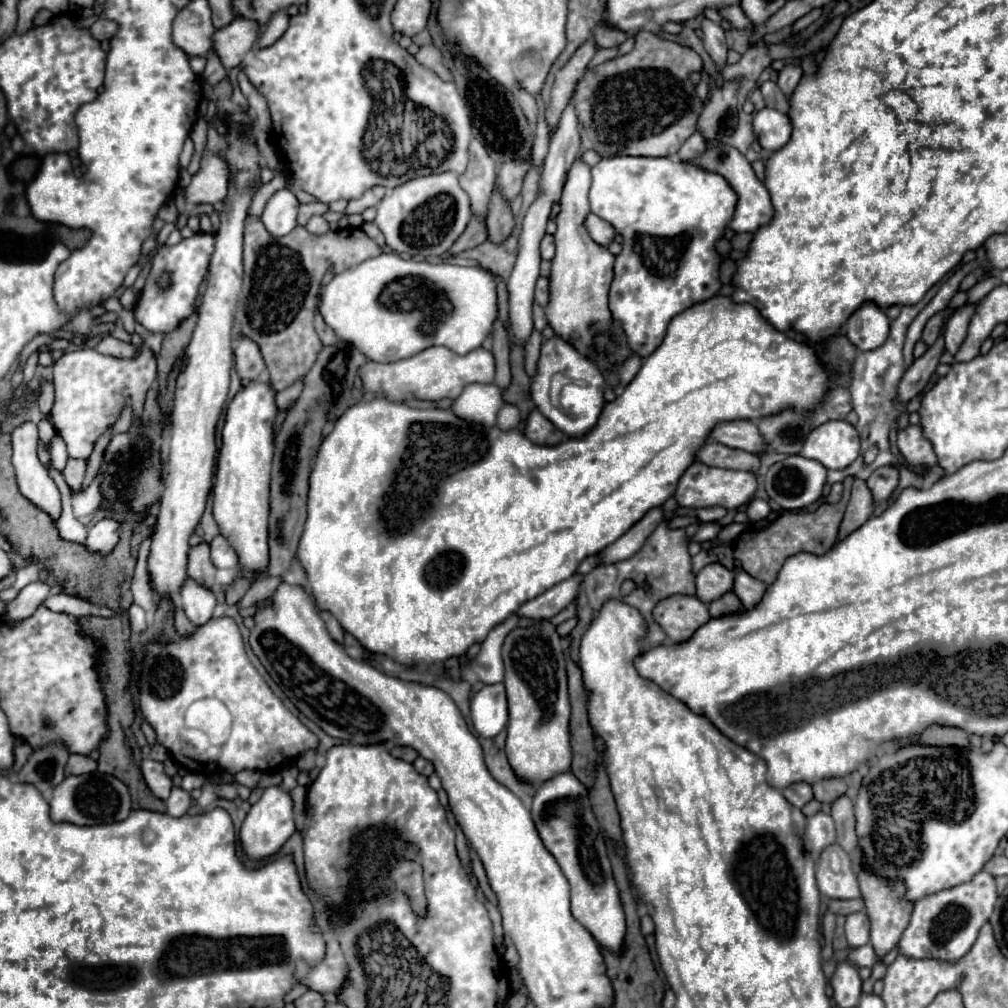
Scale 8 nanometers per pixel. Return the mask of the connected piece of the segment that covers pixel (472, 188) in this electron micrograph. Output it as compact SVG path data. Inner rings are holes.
M474 139L470 143L468 169L460 175L460 187L470 195L472 211L484 223L490 207L490 197L496 181L496 163L486 155L486 149Z

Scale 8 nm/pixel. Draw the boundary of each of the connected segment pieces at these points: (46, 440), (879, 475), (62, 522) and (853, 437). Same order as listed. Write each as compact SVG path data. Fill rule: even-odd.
M42 420L37 424L37 429L38 433L40 433L40 441L46 445L46 449L50 449L50 443L52 443L52 439L54 439L54 435L56 435L52 423L48 420Z
M880 467L878 471L874 471L874 475L870 475L866 483L872 491L874 503L884 503L898 485L898 471L894 467Z
M70 491L62 493L62 515L56 521L56 529L58 529L58 535L62 539L76 541L76 543L84 543L84 539L86 539L86 527L80 521L76 521L76 517L72 515L70 497L72 497Z
M828 421L810 433L800 455L820 461L826 469L844 469L860 455L858 431L848 421Z

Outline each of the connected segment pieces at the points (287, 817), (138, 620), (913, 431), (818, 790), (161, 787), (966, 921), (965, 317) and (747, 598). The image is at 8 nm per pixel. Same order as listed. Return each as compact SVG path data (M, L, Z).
M268 787L264 789L264 795L252 809L248 811L242 827L240 827L240 843L244 853L252 861L260 861L266 857L272 857L280 851L280 847L292 837L294 833L294 813L292 813L292 799L290 793L282 787Z
M132 605L130 607L130 627L134 633L144 633L146 631L146 613L142 611L142 607Z
M908 425L898 431L898 449L908 465L914 467L934 467L938 465L932 445L922 437L920 425Z
M830 777L812 783L812 791L820 803L832 803L834 799L838 799L838 795L846 793L846 783L842 777Z
M144 759L142 761L142 775L146 785L150 787L150 791L158 797L158 799L168 799L170 791L172 791L172 779L166 775L164 765L160 761L152 761L152 759Z
M988 871L978 873L970 883L920 899L914 903L910 923L898 941L898 953L908 959L940 959L946 963L958 963L972 949L980 927L990 921L996 899L996 881Z
M966 303L964 307L960 307L958 311L952 313L952 317L946 325L946 349L950 353L956 353L958 347L962 345L962 339L966 337L974 311L976 311L976 303Z
M738 571L732 591L736 593L736 597L742 601L742 605L746 609L752 609L754 605L760 603L766 589L768 589L768 585L762 583L760 579L754 579L752 575L746 575L746 571Z

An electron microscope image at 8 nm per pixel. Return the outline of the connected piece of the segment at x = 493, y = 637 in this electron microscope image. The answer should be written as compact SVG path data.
M512 615L506 623L494 627L494 631L490 631L486 641L482 643L482 649L476 655L474 663L470 661L470 669L476 671L482 683L502 683L504 681L504 663L500 657L500 649L502 649L504 637L516 627L516 623L518 623L518 617Z

